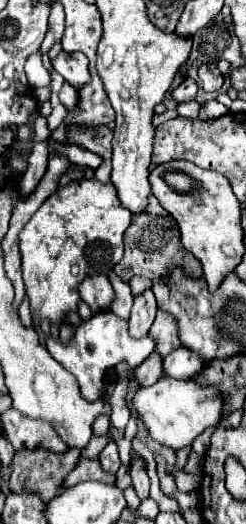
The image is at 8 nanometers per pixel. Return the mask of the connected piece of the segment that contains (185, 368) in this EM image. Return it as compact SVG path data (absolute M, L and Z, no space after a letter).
M180 347L164 357L164 371L174 379L192 379L194 375L202 373L204 365L206 363L186 347Z

